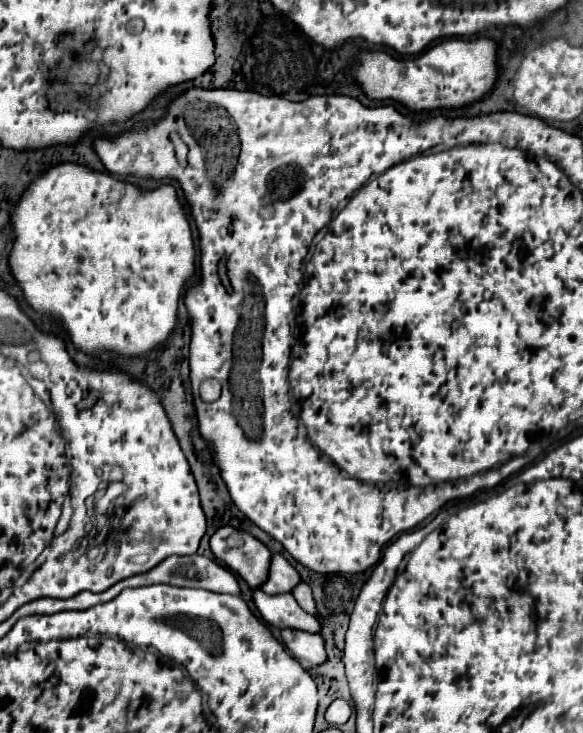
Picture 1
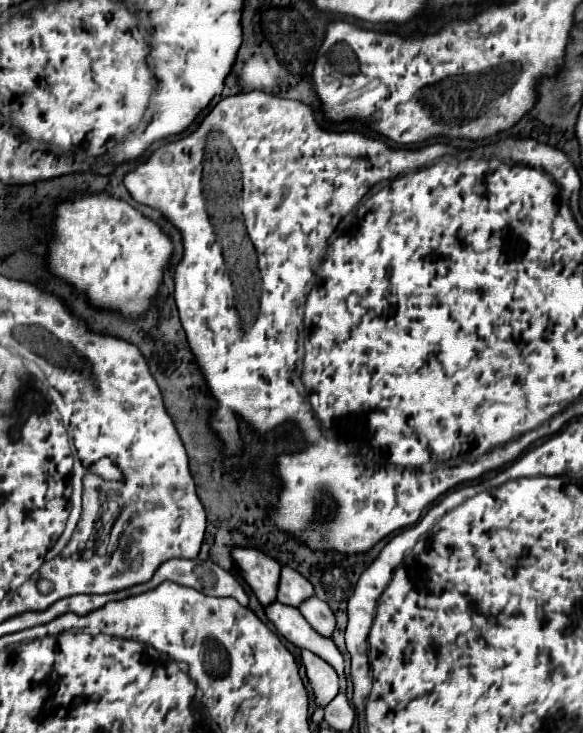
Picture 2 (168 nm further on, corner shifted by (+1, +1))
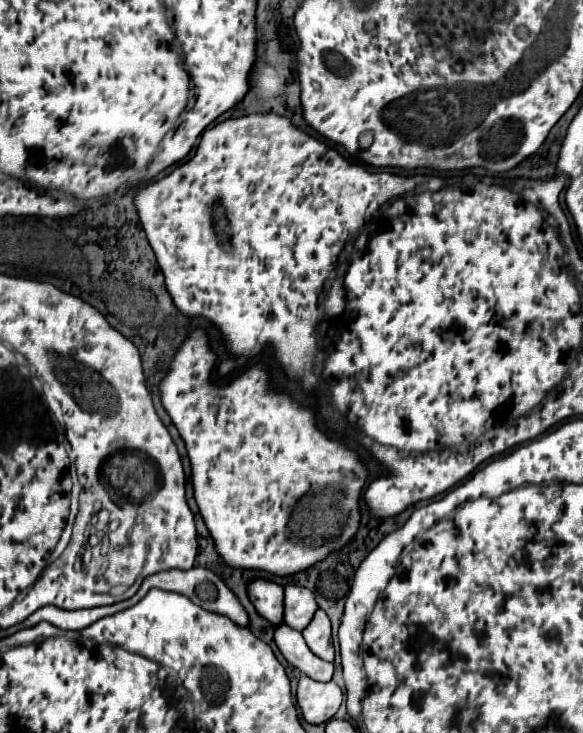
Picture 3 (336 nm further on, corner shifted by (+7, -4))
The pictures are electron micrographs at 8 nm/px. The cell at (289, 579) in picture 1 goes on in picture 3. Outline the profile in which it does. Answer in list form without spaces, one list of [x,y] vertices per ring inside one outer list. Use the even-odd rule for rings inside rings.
[[[301,586],[285,588],[285,624],[295,630],[305,630],[317,612],[315,596]]]

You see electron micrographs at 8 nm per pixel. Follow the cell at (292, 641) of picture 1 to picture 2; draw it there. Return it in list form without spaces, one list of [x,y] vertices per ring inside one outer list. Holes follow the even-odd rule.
[[[301,651],[301,657],[315,691],[315,701],[319,707],[325,707],[339,693],[339,675],[329,663],[325,663],[325,659],[311,651]]]

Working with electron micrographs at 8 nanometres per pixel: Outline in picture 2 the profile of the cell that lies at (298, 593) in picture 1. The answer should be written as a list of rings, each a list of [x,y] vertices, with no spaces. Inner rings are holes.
[[[313,595],[299,605],[299,611],[311,623],[313,629],[317,629],[325,637],[331,637],[335,619],[333,619],[333,611],[329,611],[329,605],[325,601],[321,601]]]

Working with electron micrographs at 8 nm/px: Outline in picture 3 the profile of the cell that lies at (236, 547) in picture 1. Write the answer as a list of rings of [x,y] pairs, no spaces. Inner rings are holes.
[[[255,580],[249,584],[249,600],[273,626],[283,624],[283,586],[269,580]]]

